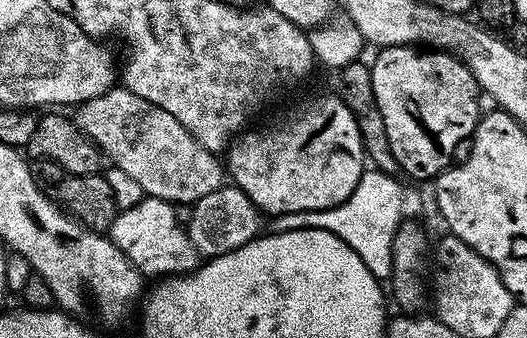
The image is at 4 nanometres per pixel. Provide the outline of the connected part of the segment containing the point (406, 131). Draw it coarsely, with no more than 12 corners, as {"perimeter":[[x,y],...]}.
{"perimeter":[[457,55],[369,65],[390,156],[433,181],[471,139],[480,89]]}

